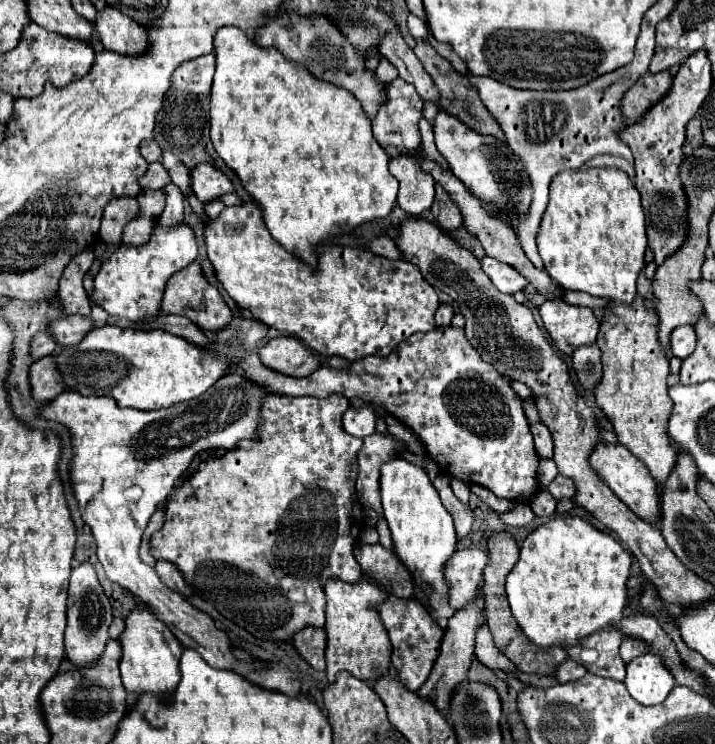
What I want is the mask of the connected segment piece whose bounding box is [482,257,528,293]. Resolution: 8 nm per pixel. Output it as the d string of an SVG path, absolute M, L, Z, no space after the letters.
M492 257L482 259L482 271L492 279L494 287L502 293L516 293L528 283L516 269L512 269L506 263L500 263Z

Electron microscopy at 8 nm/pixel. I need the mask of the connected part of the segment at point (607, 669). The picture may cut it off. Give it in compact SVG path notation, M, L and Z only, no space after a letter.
M612 625L602 627L594 635L590 635L590 639L586 639L586 643L582 643L582 645L596 649L598 661L596 663L582 663L586 667L586 671L590 671L598 677L610 677L616 681L624 681L626 667L624 667L624 661L618 653L620 643L622 643L622 631L618 627L614 629Z

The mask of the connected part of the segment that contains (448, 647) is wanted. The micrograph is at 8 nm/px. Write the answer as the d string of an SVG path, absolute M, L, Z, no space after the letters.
M478 587L478 595L450 617L448 629L446 629L444 639L442 639L440 657L434 663L434 669L432 669L428 681L418 689L418 695L422 695L428 701L432 701L442 713L446 713L446 709L448 709L448 699L450 699L454 687L466 679L468 667L470 667L472 657L474 657L474 635L476 635L476 631L484 623L486 623L486 615L484 615L484 593L482 593L482 587Z

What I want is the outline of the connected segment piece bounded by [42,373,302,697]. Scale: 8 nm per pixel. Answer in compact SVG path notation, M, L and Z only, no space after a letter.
M228 373L198 399L182 401L168 409L124 409L110 397L84 397L80 393L66 391L44 407L42 417L70 427L74 447L70 469L74 495L80 503L82 521L90 525L92 535L96 537L98 559L106 577L140 597L142 603L152 609L154 617L162 621L184 647L196 649L212 667L234 669L266 689L278 689L294 697L302 693L302 687L288 669L268 663L266 671L256 671L250 665L236 663L230 655L232 643L228 635L216 629L212 617L194 609L182 595L170 591L160 581L154 567L142 563L138 555L142 533L150 517L162 503L166 503L176 481L190 467L192 459L216 449L232 451L242 439L256 439L262 423L262 401L268 395L278 393L250 381L242 373Z

